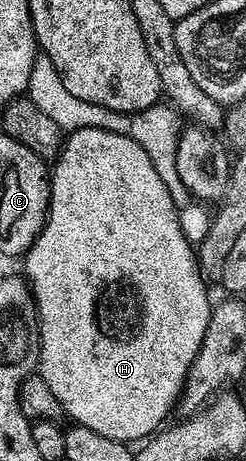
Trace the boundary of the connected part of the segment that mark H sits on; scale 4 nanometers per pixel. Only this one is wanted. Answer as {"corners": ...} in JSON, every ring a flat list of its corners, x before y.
{"corners":[[106,127,71,132,63,140,60,154,51,164,50,182,52,188,48,202,48,219,40,231,40,236,22,259,22,275,32,289,32,298,36,300,36,318,40,320,38,374,44,378,46,385,50,385,50,393,58,397,65,416,69,420,72,418,71,422,75,426,94,429,94,433,102,433,102,437,114,437,114,441,129,445,135,444,135,439,147,440,153,433,161,430,165,422,163,419,177,406,188,370,202,345,202,337,206,337,206,325,210,321,214,306,213,300,208,300,210,287,200,271,200,261,194,250,194,243,188,240,188,235,180,224,181,208,176,206,174,197,170,197,166,181,158,177,154,161,146,157,146,149,142,149,138,141]]}

